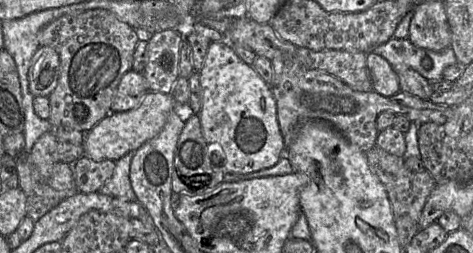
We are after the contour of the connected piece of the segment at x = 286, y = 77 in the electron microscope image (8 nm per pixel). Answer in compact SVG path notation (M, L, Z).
M277 56L270 61L273 68L270 88L276 100L277 120L285 148L290 145L303 123L315 119L330 123L350 143L367 152L376 145L379 133L376 119L384 111L404 115L411 122L417 123L418 127L426 122L444 124L452 115L451 106L437 105L402 90L390 97L382 96L373 90L370 92L355 91L326 72L304 68L291 57Z

